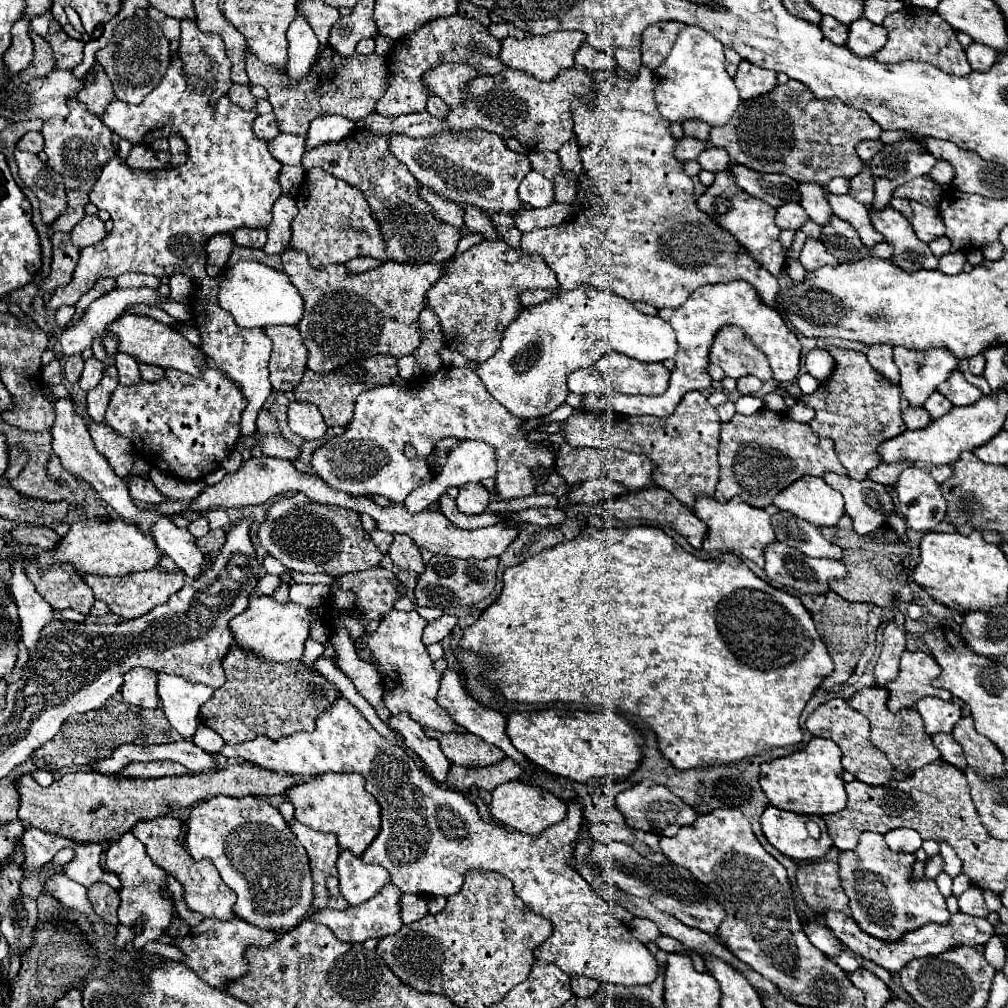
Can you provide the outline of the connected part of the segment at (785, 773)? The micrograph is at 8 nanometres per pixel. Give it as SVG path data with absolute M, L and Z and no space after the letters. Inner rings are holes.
M811 738L805 750L763 762L759 782L775 808L801 812L807 816L825 816L843 810L847 804L847 792L843 788L845 782L841 774L841 748L833 740Z

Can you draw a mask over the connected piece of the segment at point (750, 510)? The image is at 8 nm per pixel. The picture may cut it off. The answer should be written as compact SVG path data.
M699 494L695 498L695 504L693 504L693 514L701 522L707 524L707 536L703 540L703 550L705 552L727 550L727 552L733 552L737 556L745 556L745 558L753 560L757 566L765 564L763 548L769 542L775 542L775 534L773 534L773 528L771 528L771 516L765 510L749 506L741 498L731 498L729 502L721 504L713 496Z

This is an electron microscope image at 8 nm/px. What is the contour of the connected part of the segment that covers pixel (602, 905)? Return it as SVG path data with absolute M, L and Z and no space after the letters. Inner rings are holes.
M343 696L331 710L317 718L317 728L313 732L297 732L277 742L255 738L235 746L225 744L221 754L225 758L241 756L261 768L297 776L357 772L367 780L367 792L381 804L381 832L361 856L363 860L349 850L339 854L341 894L349 904L359 904L347 910L333 910L333 934L341 942L365 942L367 938L397 934L403 926L399 916L401 892L417 896L451 896L461 890L467 870L497 870L513 882L513 890L525 906L553 922L553 934L533 950L535 958L559 966L567 976L577 974L623 986L629 986L629 960L637 960L637 984L649 984L657 978L657 962L647 946L637 942L629 928L609 914L609 904L569 866L569 856L573 856L571 842L579 838L581 824L577 802L567 802L567 818L549 826L539 836L487 824L461 792L439 786L403 748L377 734L361 712Z

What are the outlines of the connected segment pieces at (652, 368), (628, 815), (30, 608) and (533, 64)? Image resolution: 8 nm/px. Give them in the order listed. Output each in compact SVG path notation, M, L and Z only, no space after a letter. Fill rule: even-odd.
M605 354L595 362L603 378L621 394L659 396L667 390L669 370L663 364L643 364L625 354Z
M643 780L637 786L633 786L625 792L619 792L617 794L617 806L625 814L625 822L629 828L653 832L657 836L675 836L679 832L679 828L691 826L697 818L697 812L691 806L681 802L681 798L677 798L671 790L655 784L653 780Z
M19 556L13 558L11 574L13 574L11 576L11 592L19 606L19 618L21 618L21 626L23 626L23 642L25 642L25 646L29 646L29 650L33 650L33 646L37 646L37 638L39 638L45 622L51 622L53 618L59 618L59 616L53 612L53 608L45 600L41 600L35 586L25 576L23 562Z
M551 32L545 36L525 36L521 40L517 38L505 38L501 46L501 62L515 70L525 70L533 74L537 80L551 82L559 70L573 68L573 56L583 46L585 34L583 32Z

